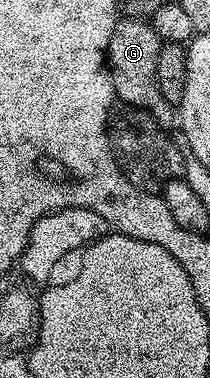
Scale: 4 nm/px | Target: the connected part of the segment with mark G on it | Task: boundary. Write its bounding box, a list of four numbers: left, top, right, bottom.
[107,18,175,130]

